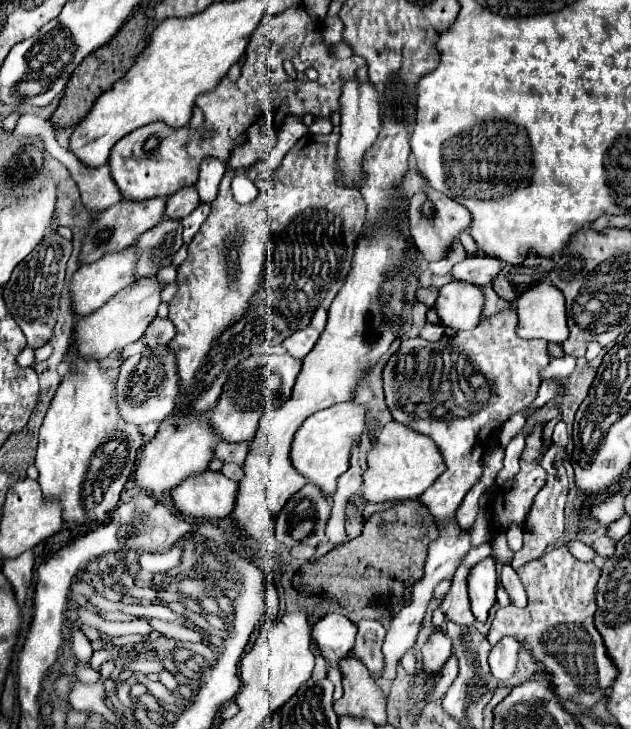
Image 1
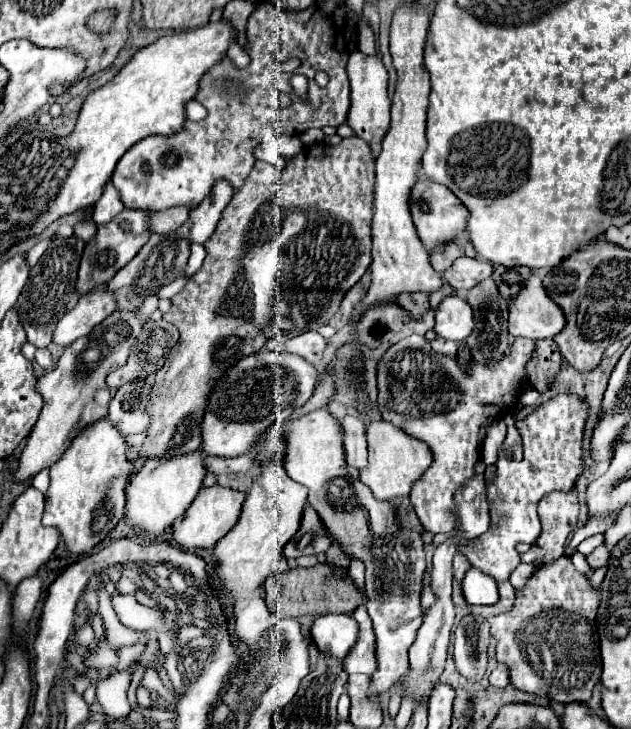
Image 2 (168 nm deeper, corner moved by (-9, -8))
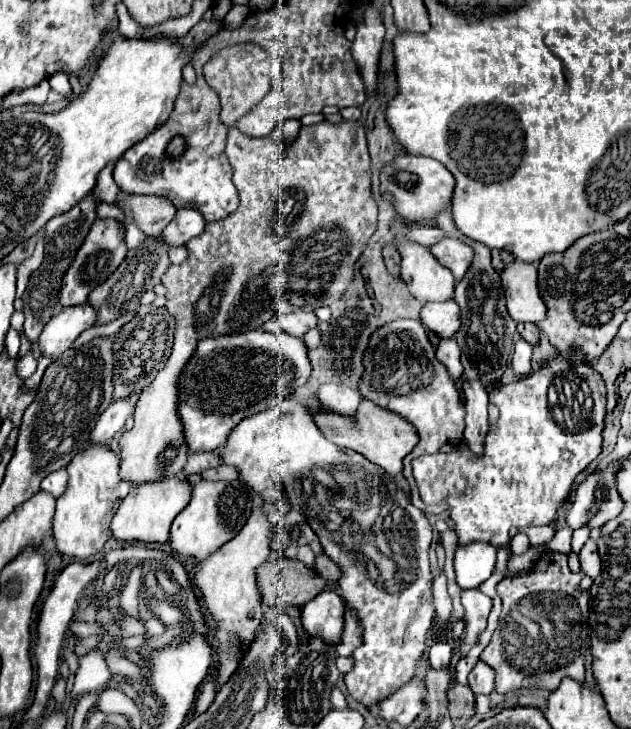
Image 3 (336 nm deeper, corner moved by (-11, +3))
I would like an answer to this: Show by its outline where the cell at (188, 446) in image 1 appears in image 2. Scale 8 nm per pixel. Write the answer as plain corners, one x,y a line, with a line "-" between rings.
192,451
176,457
150,457
144,461
142,469
132,477
130,485
126,487
126,519
138,535
144,537
158,537
170,527
184,511
186,505
194,501
198,495
202,481
206,477
204,467
204,453

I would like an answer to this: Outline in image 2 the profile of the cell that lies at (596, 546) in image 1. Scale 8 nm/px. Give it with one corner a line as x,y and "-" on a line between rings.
598,547
590,555
586,555
586,559
588,559
588,565
592,569
598,569
598,567
602,567
602,565
608,563
608,555
610,555
610,551
606,547

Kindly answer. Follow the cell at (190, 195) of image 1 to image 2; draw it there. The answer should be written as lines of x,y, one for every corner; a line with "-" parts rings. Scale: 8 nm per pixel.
172,207
166,211
158,211
158,213
150,213
150,229
154,233
174,233
178,231
190,217
190,209
188,207

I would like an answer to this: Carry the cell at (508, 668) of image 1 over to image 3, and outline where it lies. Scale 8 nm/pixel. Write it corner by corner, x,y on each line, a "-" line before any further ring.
478,662
468,674
468,686
474,694
490,694
494,688
494,672
484,662

